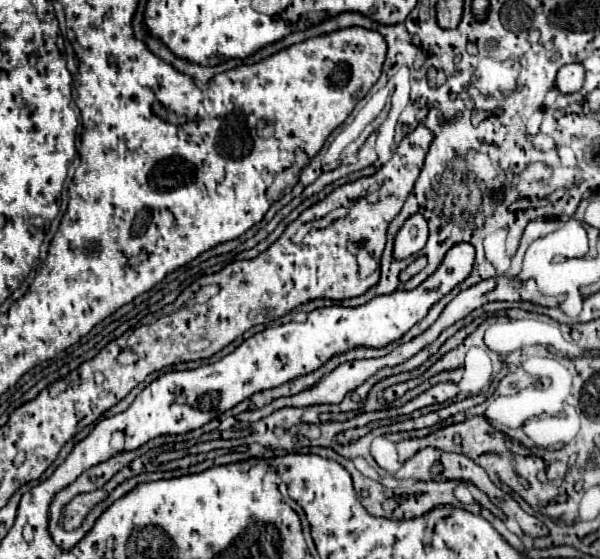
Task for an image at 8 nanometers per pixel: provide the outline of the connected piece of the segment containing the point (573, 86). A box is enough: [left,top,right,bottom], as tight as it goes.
[556,64,584,94]

